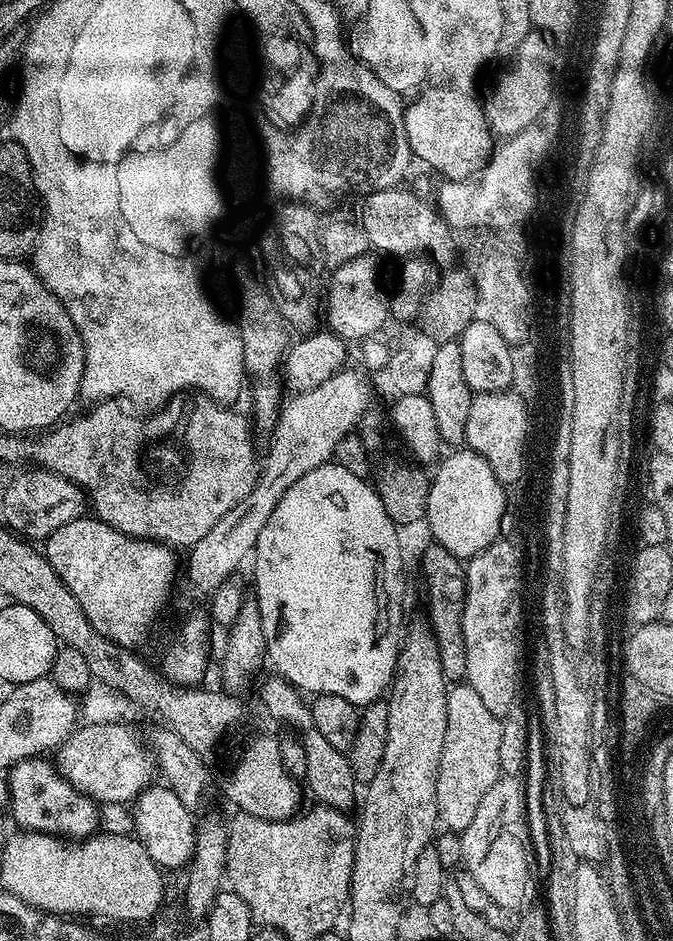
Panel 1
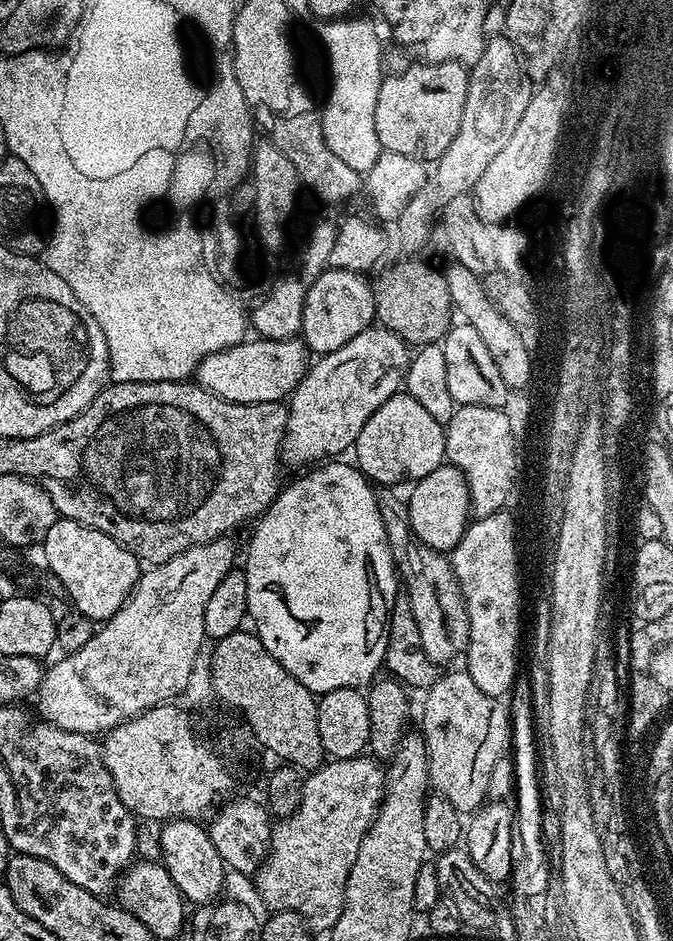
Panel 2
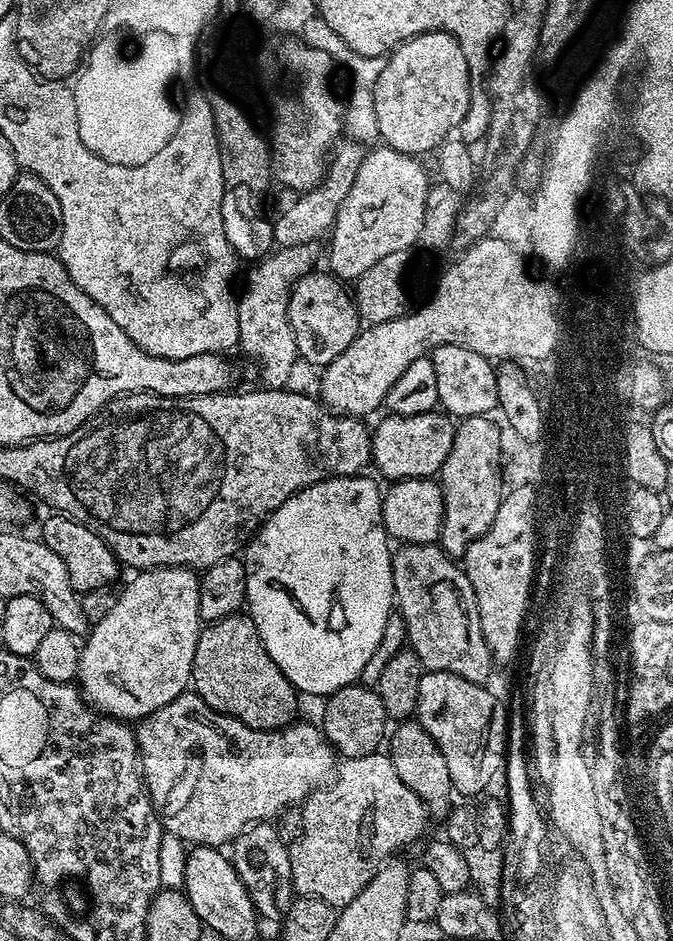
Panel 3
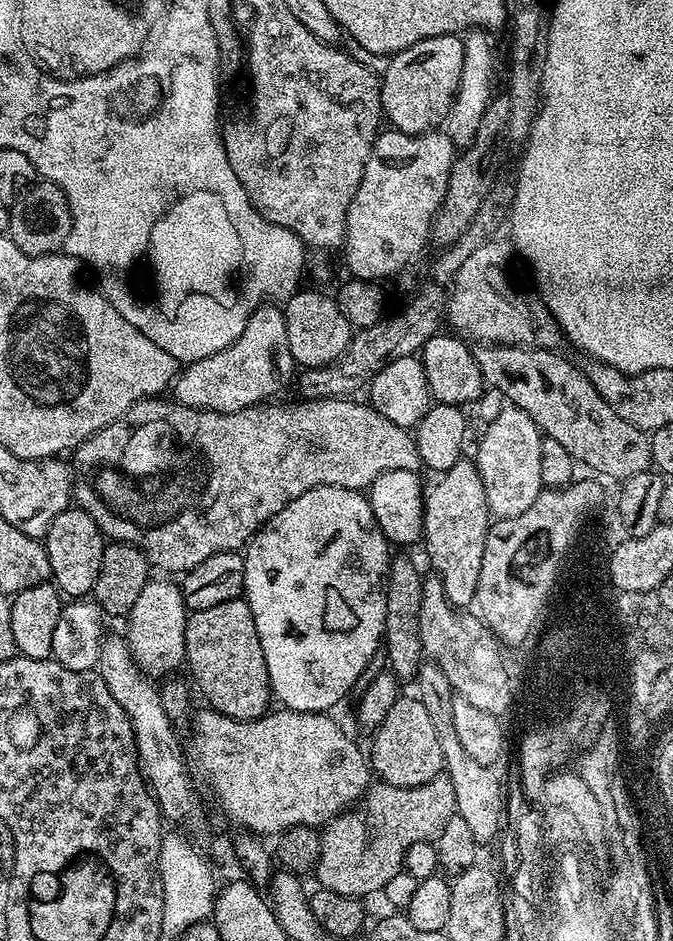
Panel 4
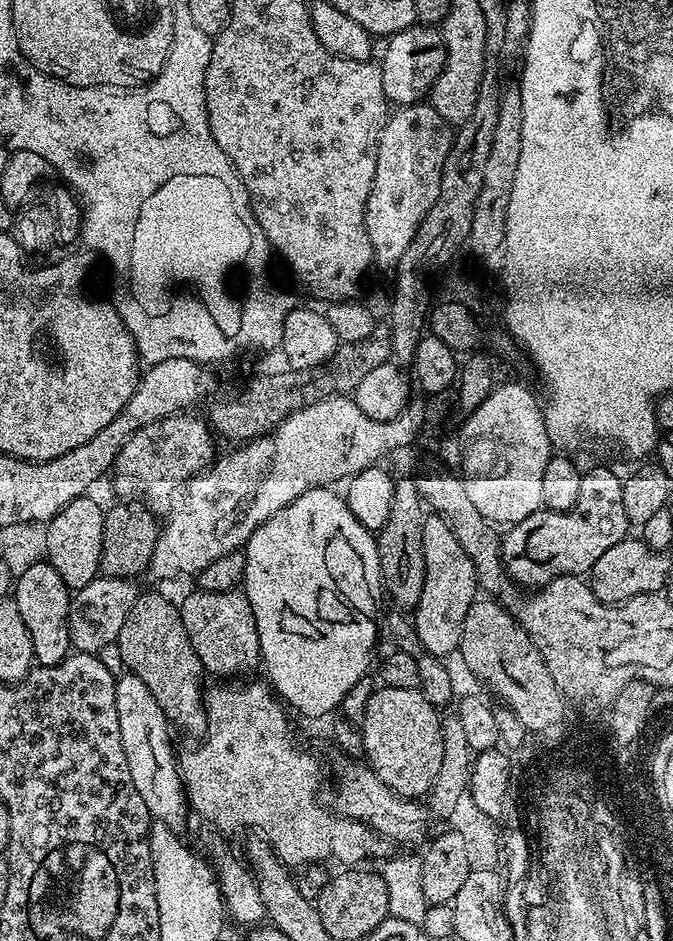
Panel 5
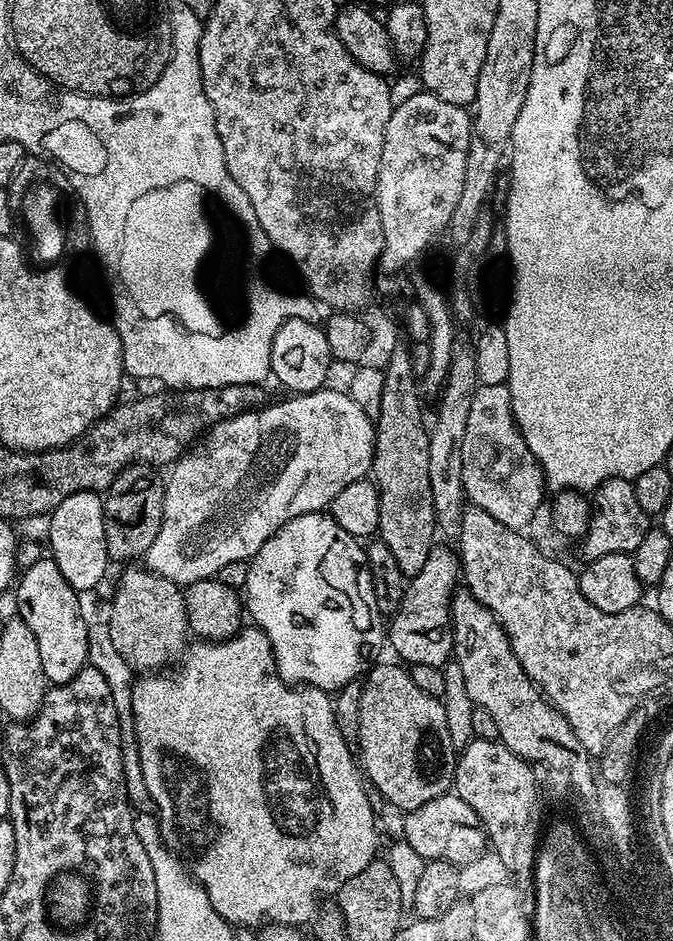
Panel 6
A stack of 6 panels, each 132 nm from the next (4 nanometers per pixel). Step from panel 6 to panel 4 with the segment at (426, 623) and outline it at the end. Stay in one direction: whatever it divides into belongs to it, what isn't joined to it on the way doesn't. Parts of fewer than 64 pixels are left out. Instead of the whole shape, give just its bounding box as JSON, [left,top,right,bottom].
[422,458,490,610]

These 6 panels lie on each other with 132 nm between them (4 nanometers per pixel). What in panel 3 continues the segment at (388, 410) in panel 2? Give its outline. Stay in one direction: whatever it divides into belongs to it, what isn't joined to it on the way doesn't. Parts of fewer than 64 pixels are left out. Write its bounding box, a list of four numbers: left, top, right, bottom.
[371,410,455,482]

